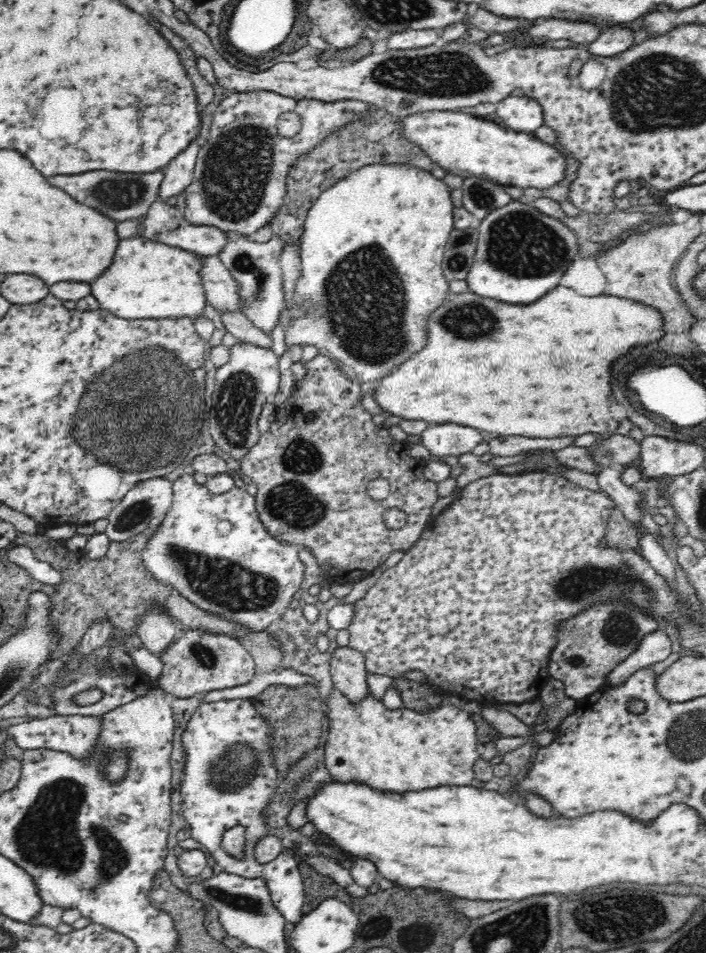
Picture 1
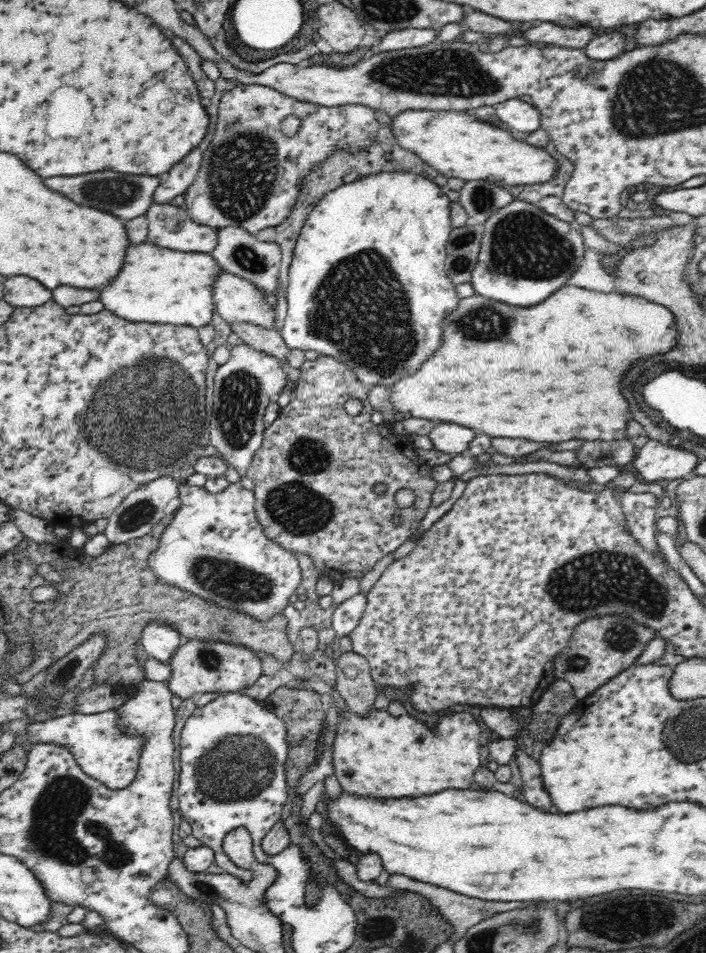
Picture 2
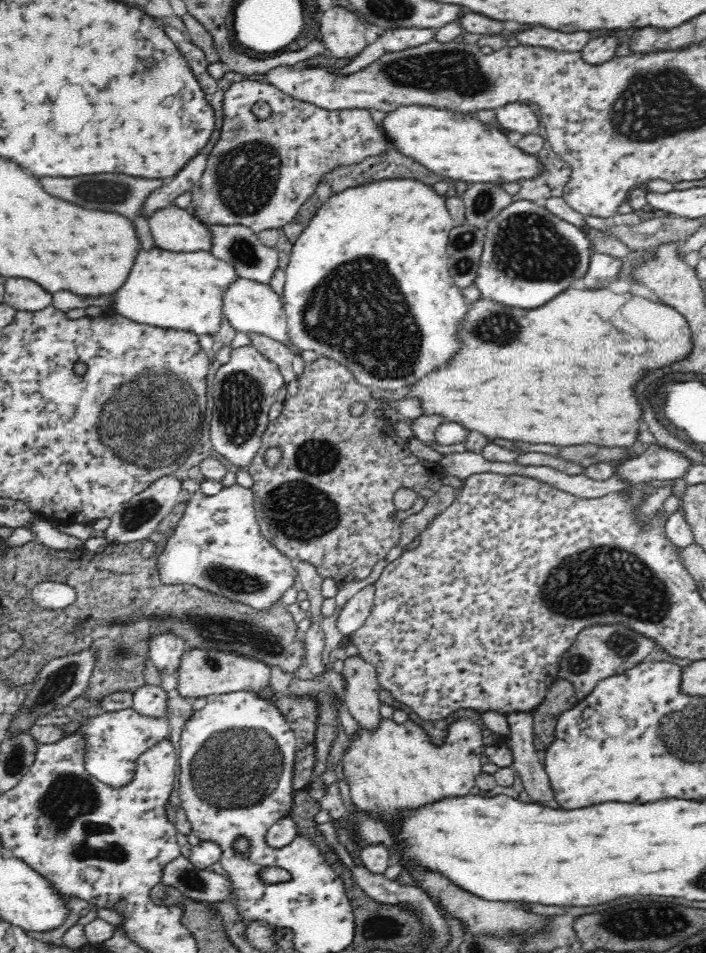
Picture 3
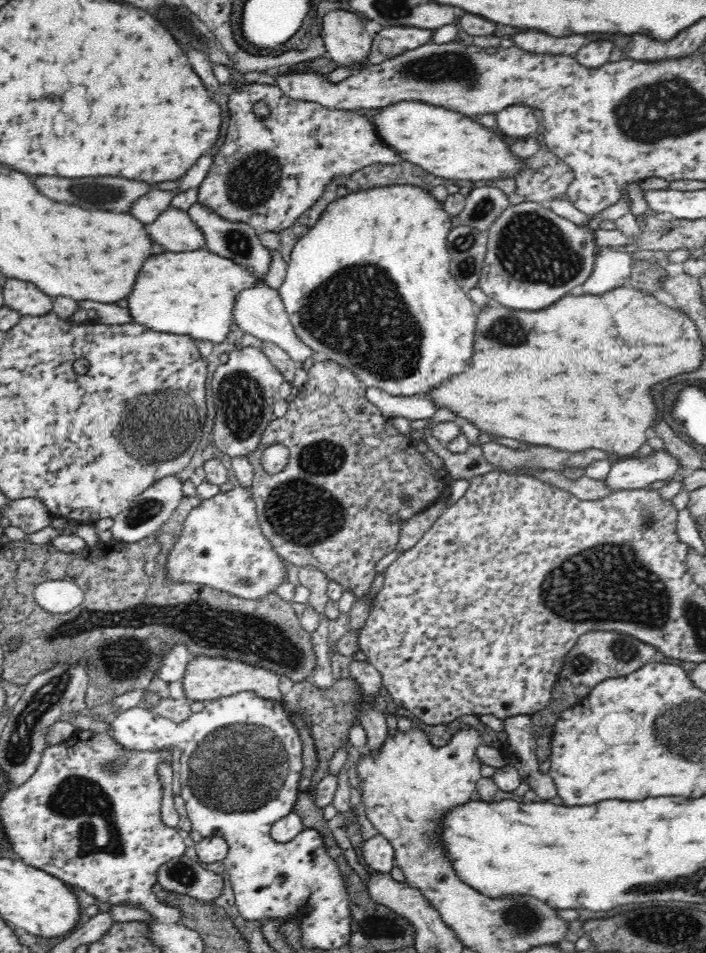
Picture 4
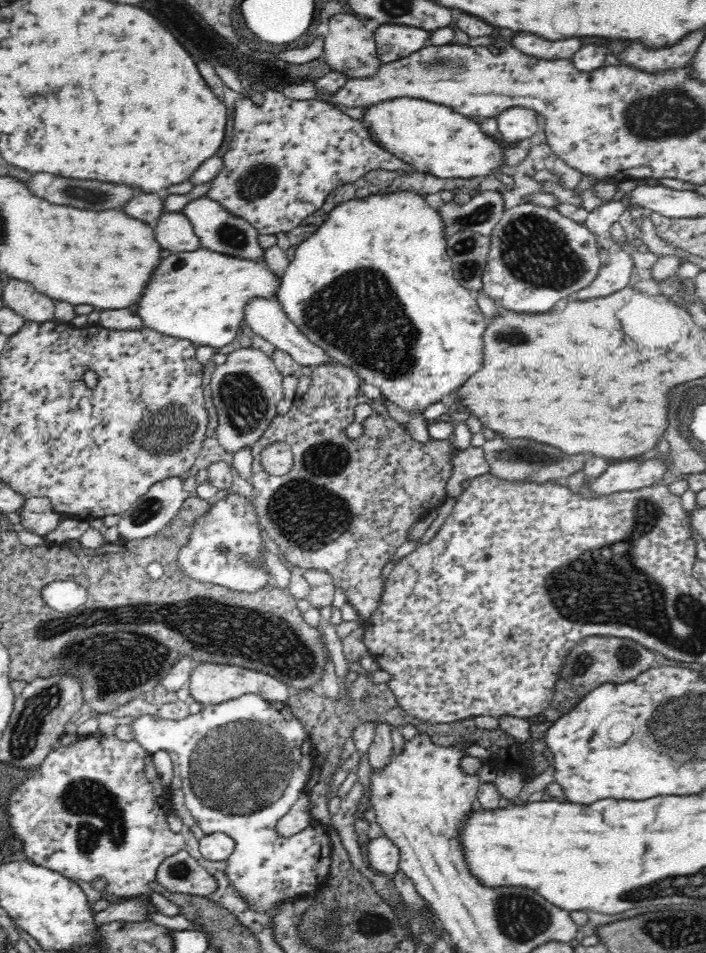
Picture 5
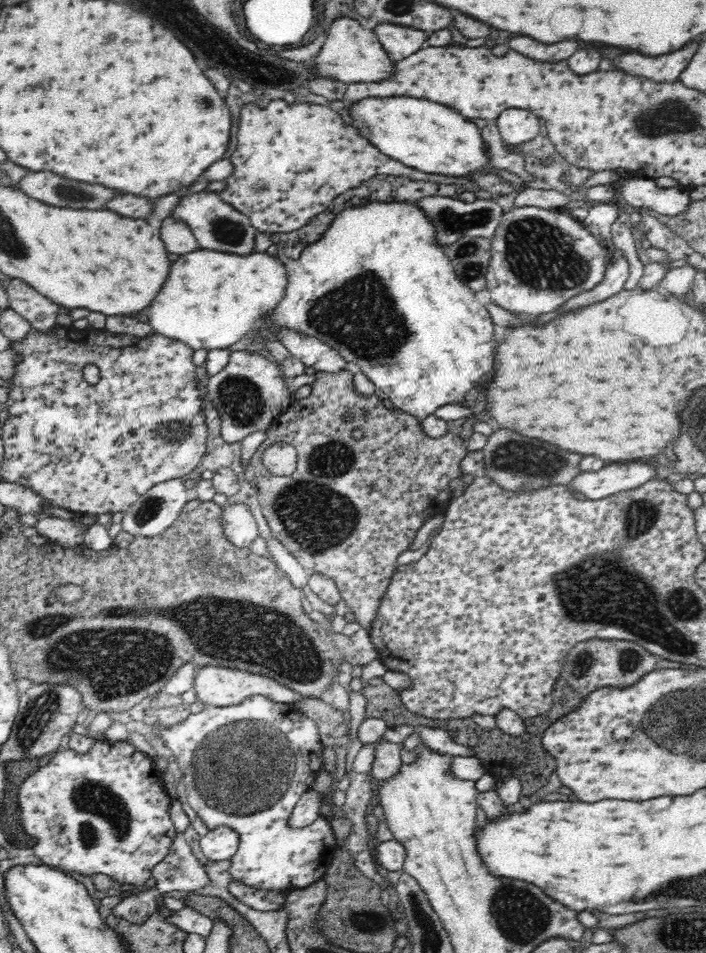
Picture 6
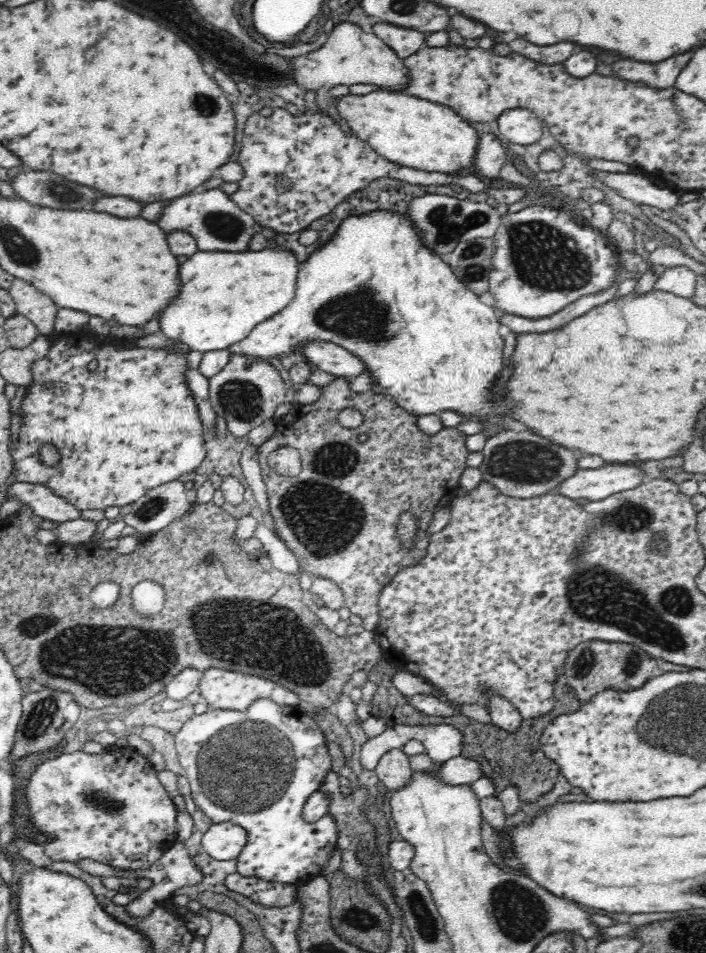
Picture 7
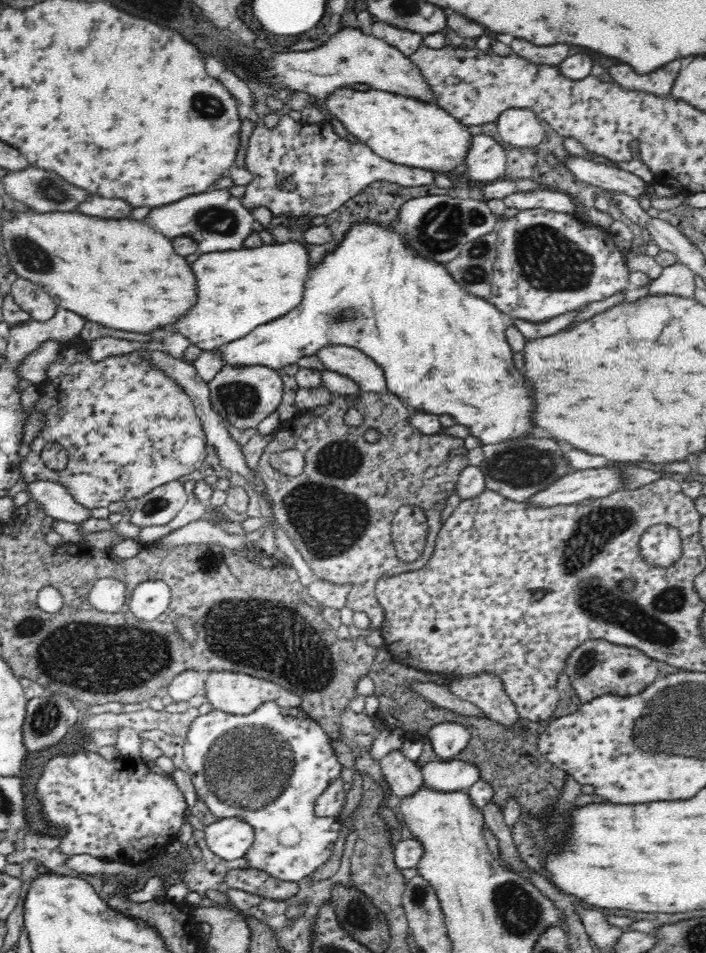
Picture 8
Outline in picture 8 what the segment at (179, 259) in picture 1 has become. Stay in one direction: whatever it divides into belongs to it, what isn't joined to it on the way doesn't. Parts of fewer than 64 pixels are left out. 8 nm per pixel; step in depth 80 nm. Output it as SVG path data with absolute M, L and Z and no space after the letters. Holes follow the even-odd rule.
M288 240L282 244L262 244L256 248L242 247L216 254L204 254L200 260L194 262L194 270L200 282L200 294L198 294L200 300L193 311L177 324L177 331L205 351L238 340L256 327L281 319L282 316L300 307L304 302L306 280L310 278L312 262L306 244Z

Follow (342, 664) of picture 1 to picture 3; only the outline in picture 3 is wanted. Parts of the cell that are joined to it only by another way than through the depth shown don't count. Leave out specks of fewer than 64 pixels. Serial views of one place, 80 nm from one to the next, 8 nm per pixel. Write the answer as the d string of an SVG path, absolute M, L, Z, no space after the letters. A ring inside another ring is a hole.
M358 655L347 657L341 674L347 683L343 702L350 714L363 730L369 734L376 732L382 724L383 716L379 702L382 689L374 666Z

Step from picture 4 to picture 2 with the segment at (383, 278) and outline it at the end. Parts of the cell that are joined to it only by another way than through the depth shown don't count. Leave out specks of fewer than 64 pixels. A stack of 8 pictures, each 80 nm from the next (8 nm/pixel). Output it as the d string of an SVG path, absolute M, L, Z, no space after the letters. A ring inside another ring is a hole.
M384 172L382 174L364 176L356 182L344 184L332 192L328 192L312 212L297 238L290 266L283 281L284 293L287 299L287 314L281 335L286 345L292 350L314 350L322 356L330 356L343 362L354 371L357 379L367 388L374 386L392 387L400 380L416 374L426 360L430 360L444 346L444 322L446 318L458 310L461 296L455 289L455 284L446 274L445 246L449 240L453 226L451 223L450 200L444 189L427 178L408 172Z

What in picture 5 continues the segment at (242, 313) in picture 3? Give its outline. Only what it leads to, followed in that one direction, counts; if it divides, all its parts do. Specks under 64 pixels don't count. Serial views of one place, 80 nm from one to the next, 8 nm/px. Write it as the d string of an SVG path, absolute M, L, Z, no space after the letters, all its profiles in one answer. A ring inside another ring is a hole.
M276 296L272 300L263 300L263 298L256 298L252 300L248 306L246 306L246 326L249 330L252 330L254 334L264 338L265 340L276 346L277 349L286 352L300 363L302 366L324 366L324 364L334 364L337 362L334 357L328 355L328 351L310 341L304 333L300 332L300 329L292 324L287 316L283 314L281 306L279 306L278 299Z

